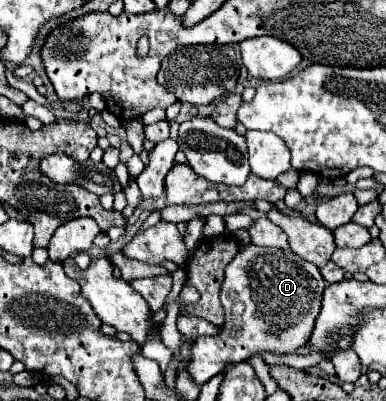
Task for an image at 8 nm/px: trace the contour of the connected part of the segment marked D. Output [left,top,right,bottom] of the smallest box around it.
[190,246,326,384]

